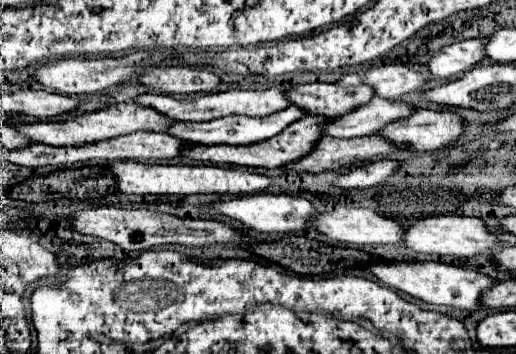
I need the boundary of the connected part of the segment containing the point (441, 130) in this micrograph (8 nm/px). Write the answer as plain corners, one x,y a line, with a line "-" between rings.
416,111
404,121
390,123
380,135
412,151
434,151
452,145
464,133
466,121
452,111

